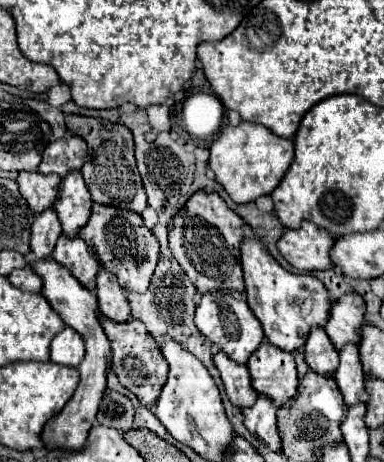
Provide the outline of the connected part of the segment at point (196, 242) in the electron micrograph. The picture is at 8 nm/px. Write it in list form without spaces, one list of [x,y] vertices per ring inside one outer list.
[[[195,191],[171,219],[169,247],[187,277],[201,293],[209,291],[245,291],[239,245],[243,241],[243,219],[227,207],[215,191]]]

